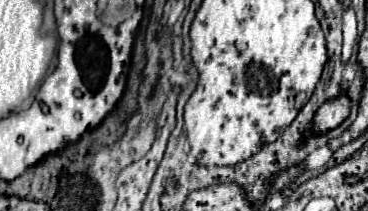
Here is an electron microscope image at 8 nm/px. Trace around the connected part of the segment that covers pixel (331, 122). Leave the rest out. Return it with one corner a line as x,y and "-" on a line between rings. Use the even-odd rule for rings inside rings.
341,95
337,99
331,99
325,105
321,105
321,109
315,113
315,119
313,119
313,125
311,125
311,133
323,133
327,129
333,129
347,115
349,115
349,97

